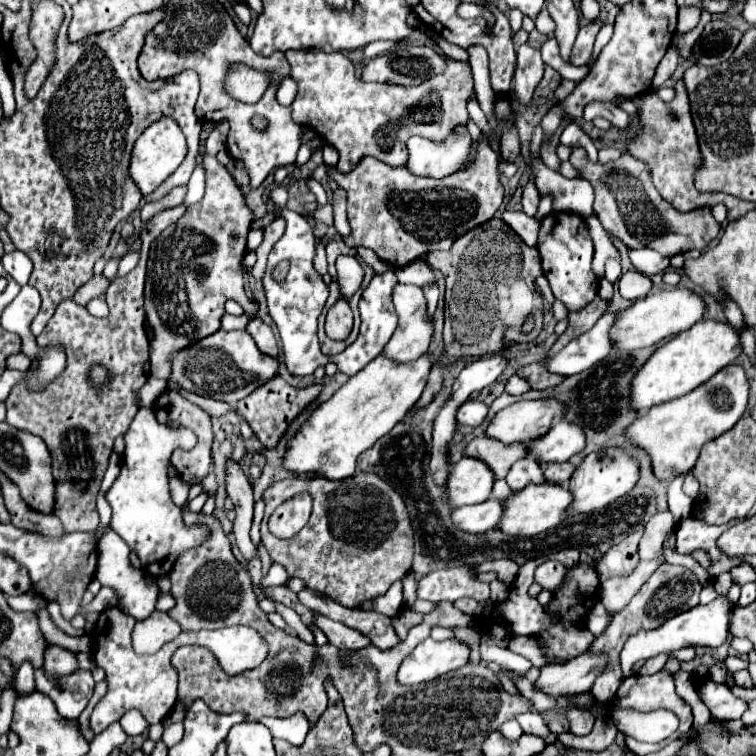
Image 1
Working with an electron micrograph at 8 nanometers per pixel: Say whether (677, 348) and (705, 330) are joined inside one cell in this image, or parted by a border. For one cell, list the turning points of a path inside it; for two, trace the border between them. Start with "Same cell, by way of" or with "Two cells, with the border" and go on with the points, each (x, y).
Same cell, by way of (691, 343)

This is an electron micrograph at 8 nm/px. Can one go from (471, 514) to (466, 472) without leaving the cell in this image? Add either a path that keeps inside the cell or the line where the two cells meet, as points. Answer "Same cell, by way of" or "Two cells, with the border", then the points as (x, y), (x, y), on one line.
Two cells, with the border (453, 508), (483, 503), (484, 501), (487, 501), (491, 498)

